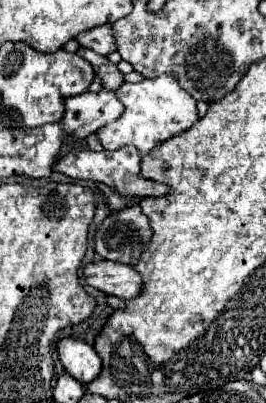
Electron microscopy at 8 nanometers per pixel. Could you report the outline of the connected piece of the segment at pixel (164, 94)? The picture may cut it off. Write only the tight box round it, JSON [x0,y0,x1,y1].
[96,75,198,157]

